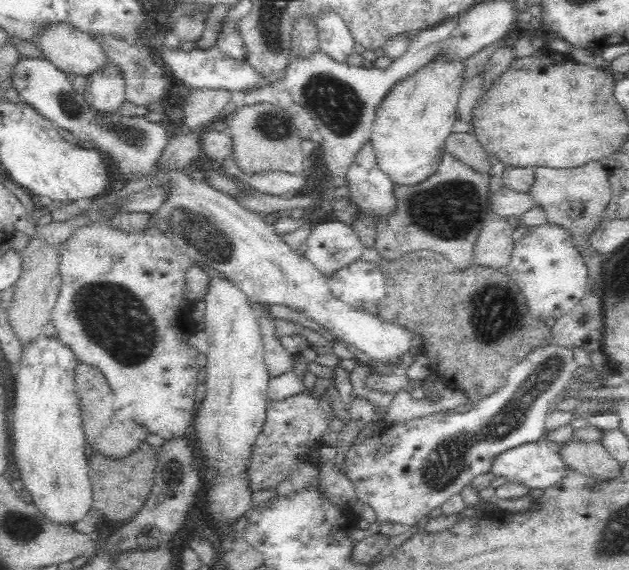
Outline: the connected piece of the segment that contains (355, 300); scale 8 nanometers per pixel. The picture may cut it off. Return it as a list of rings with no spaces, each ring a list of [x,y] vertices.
[[[361,258],[338,269],[328,277],[332,294],[341,301],[359,309],[366,302],[375,304],[385,295],[385,282],[375,264]]]

